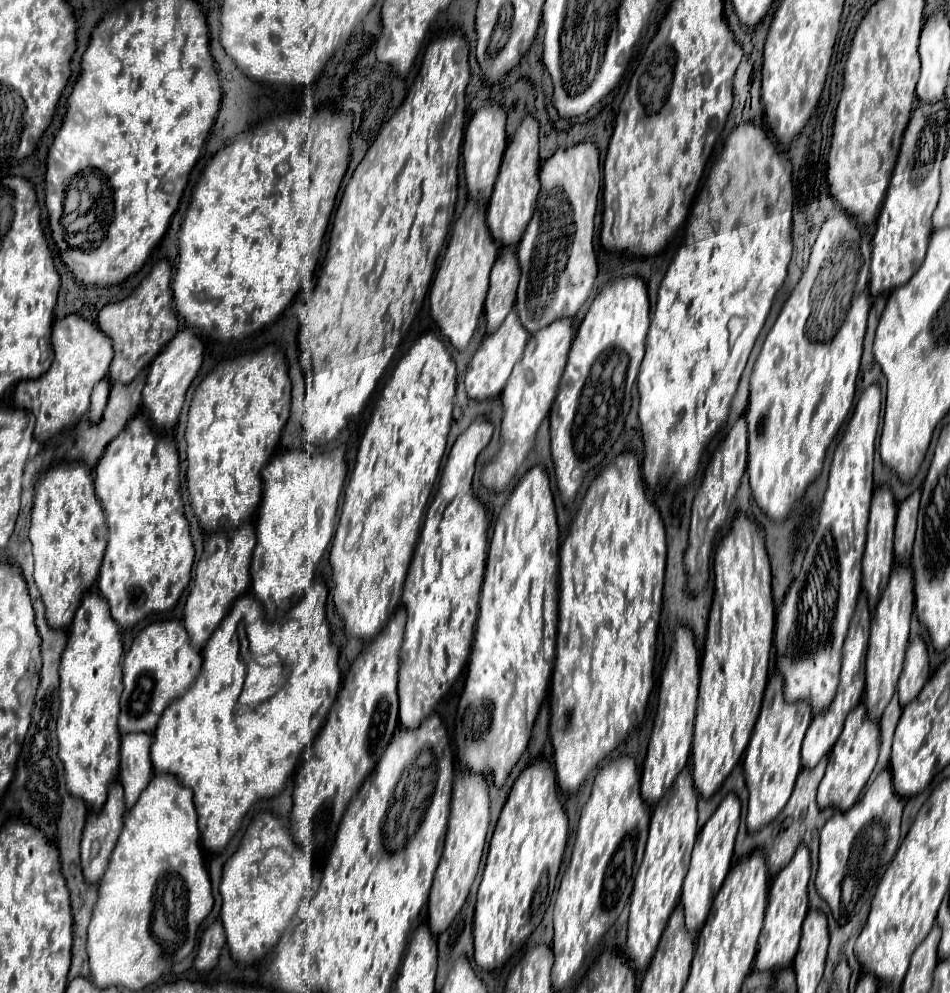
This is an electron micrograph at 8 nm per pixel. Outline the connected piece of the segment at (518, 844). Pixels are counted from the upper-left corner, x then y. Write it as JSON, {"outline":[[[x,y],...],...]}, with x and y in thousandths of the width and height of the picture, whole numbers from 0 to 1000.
{"outline":[[[563,766],[540,789],[521,833],[504,891],[498,944],[499,965],[506,976],[517,978],[529,973],[569,930],[584,895],[597,839],[599,827],[586,803],[584,776],[576,766]]]}

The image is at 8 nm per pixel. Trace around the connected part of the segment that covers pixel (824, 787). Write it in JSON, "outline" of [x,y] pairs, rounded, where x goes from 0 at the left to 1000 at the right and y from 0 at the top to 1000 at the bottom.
{"outline":[[[904,708],[894,718],[887,738],[883,740],[879,752],[873,758],[871,776],[868,776],[868,782],[866,782],[866,787],[862,791],[862,799],[860,799],[862,813],[864,815],[877,813],[881,817],[896,815],[902,809],[906,795],[911,793],[911,789],[923,768],[923,760],[925,760],[925,730],[921,726],[915,726],[911,708]]]}

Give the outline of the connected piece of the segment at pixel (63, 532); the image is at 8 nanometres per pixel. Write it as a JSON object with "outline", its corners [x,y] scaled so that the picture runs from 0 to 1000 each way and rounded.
{"outline":[[[79,464],[77,468],[60,468],[43,476],[37,484],[37,505],[33,515],[33,533],[31,543],[35,547],[35,559],[37,559],[37,587],[43,597],[43,605],[47,609],[47,621],[54,633],[73,633],[77,619],[87,603],[87,599],[96,593],[96,589],[104,581],[104,573],[111,561],[113,553],[113,527],[111,517],[106,513],[106,507],[100,498],[98,490],[98,478],[85,464]]]}

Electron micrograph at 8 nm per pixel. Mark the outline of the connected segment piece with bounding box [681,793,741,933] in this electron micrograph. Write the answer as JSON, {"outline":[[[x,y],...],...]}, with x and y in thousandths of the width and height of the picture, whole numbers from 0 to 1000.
{"outline":[[[767,799],[759,807],[755,817],[748,821],[748,825],[742,829],[742,833],[738,835],[738,839],[734,843],[727,871],[725,871],[725,879],[721,882],[719,899],[717,899],[717,909],[721,913],[721,932],[727,940],[738,938],[738,934],[742,932],[744,921],[751,911],[751,903],[755,901],[767,875],[769,875],[772,851],[774,851],[774,841],[776,841],[778,829],[780,829],[780,807],[774,799]]]}

